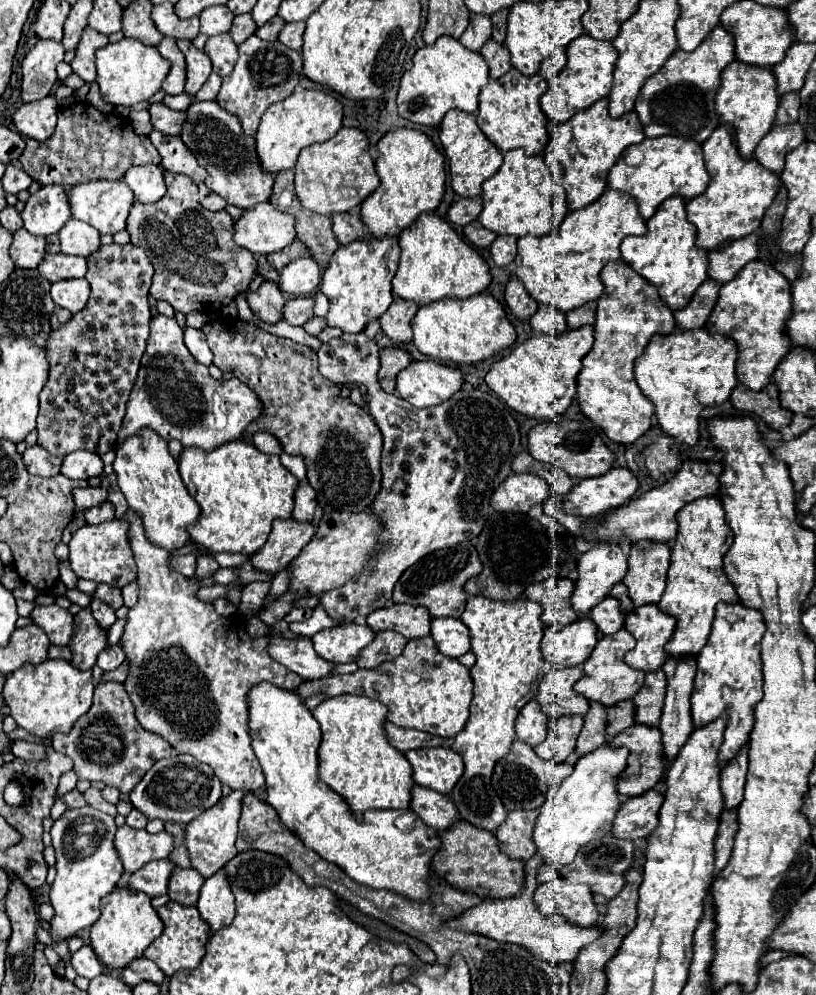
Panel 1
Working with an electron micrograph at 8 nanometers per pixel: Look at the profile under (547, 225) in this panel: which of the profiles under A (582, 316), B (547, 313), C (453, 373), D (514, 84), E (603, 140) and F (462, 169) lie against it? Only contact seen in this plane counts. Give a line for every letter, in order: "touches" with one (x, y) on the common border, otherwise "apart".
A: apart
B: apart
C: apart
D: touches (524, 150)
E: touches (553, 164)
F: touches (492, 175)

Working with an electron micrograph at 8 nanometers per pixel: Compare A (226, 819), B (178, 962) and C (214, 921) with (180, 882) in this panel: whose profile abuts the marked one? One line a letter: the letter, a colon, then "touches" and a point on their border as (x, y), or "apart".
A: touches (199, 872)
B: touches (181, 903)
C: touches (199, 892)

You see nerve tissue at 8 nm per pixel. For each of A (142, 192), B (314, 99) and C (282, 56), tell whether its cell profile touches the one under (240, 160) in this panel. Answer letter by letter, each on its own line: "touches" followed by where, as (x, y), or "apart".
A: apart
B: touches (259, 160)
C: touches (236, 116)

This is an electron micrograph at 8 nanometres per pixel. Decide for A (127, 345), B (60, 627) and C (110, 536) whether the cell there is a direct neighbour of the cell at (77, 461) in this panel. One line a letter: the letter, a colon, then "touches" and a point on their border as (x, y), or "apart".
A: touches (83, 449)
B: apart
C: apart

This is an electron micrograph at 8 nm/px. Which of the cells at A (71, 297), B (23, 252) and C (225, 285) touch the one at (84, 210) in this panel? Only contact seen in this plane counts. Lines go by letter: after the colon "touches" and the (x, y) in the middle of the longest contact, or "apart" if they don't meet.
A: apart
B: apart
C: touches (128, 215)

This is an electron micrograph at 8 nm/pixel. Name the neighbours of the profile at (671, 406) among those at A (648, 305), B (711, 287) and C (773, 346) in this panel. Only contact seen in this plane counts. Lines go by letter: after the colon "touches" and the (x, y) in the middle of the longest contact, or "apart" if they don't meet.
A: touches (634, 372)
B: touches (691, 328)
C: touches (735, 345)

